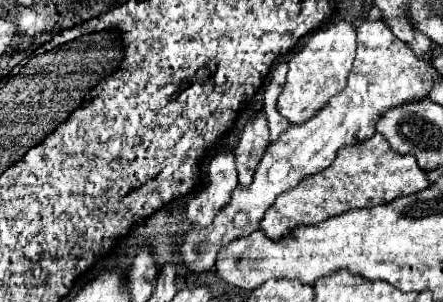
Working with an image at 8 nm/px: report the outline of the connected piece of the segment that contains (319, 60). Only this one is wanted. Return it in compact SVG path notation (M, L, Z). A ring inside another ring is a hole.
M335 20L327 22L315 32L309 34L301 42L301 46L289 56L289 74L285 88L277 100L279 114L289 124L303 124L309 118L313 118L327 102L339 94L339 90L347 84L347 74L353 66L357 42L355 42L355 28L349 22Z

